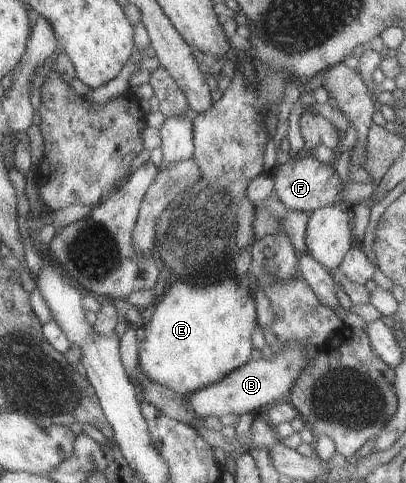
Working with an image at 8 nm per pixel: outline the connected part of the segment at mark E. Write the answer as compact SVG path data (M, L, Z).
M226 274L225 280L207 286L191 286L190 283L170 279L166 285L163 297L153 305L153 309L151 309L151 317L149 317L149 321L143 324L142 327L143 339L138 341L137 347L137 368L139 369L139 372L150 383L165 387L166 389L173 391L176 395L185 397L189 396L191 393L197 392L203 387L207 387L207 385L215 384L219 379L226 377L231 371L238 369L241 365L244 365L250 360L251 351L254 350L250 343L250 336L252 330L257 327L254 299L248 293L247 285L241 286L234 279L232 274Z

